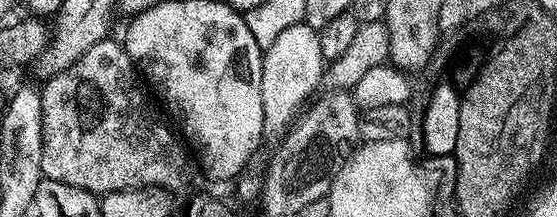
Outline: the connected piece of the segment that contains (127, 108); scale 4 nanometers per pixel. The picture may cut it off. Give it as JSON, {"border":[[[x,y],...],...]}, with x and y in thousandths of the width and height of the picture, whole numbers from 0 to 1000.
{"border":[[[199,171],[183,180],[180,198],[167,207],[156,230],[136,290],[124,300],[124,318],[99,336],[93,364],[86,364],[75,387],[72,456],[74,502],[77,507],[77,700],[74,705],[74,779],[77,783],[77,802],[86,829],[92,820],[90,839],[93,848],[113,843],[124,871],[136,862],[147,880],[162,880],[172,908],[183,908],[205,880],[246,871],[248,862],[316,871],[314,862],[327,853],[329,802],[336,788],[336,714],[329,700],[330,664],[325,654],[323,627],[316,608],[314,627],[300,590],[298,558],[271,498],[271,475],[264,461],[262,429],[250,406],[251,350],[246,341],[242,295],[237,290],[235,267],[228,253],[226,212],[219,194],[205,198],[203,180]]]}

